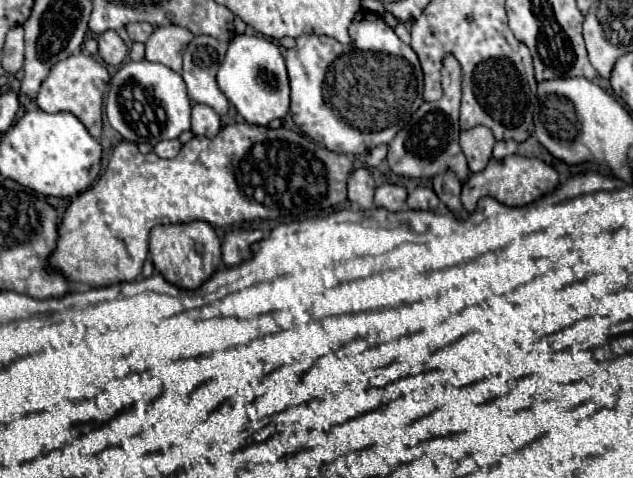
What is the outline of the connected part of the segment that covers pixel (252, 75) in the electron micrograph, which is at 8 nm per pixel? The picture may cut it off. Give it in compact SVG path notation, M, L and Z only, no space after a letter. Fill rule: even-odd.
M237 35L231 39L223 65L217 73L219 89L237 107L241 117L253 125L267 125L271 119L285 117L290 107L290 86L281 49L259 35Z

